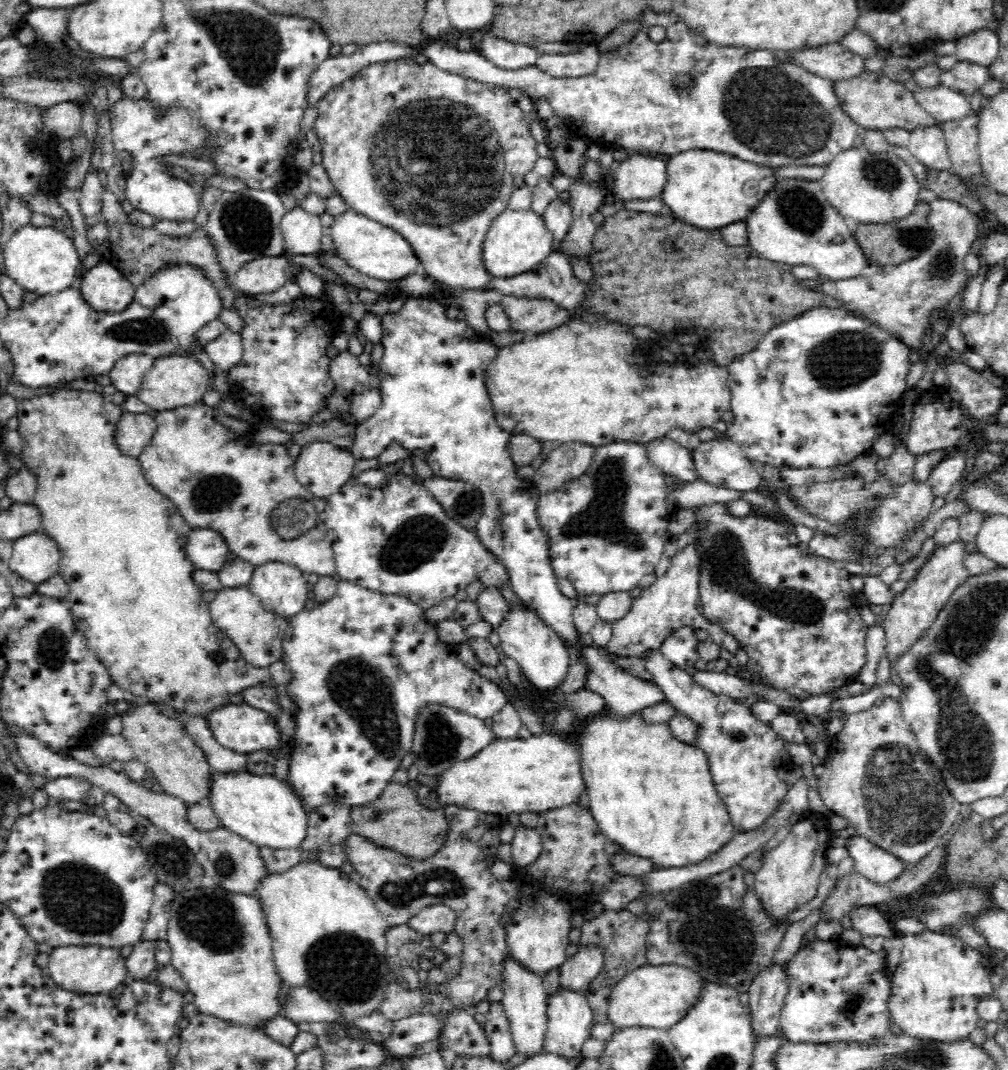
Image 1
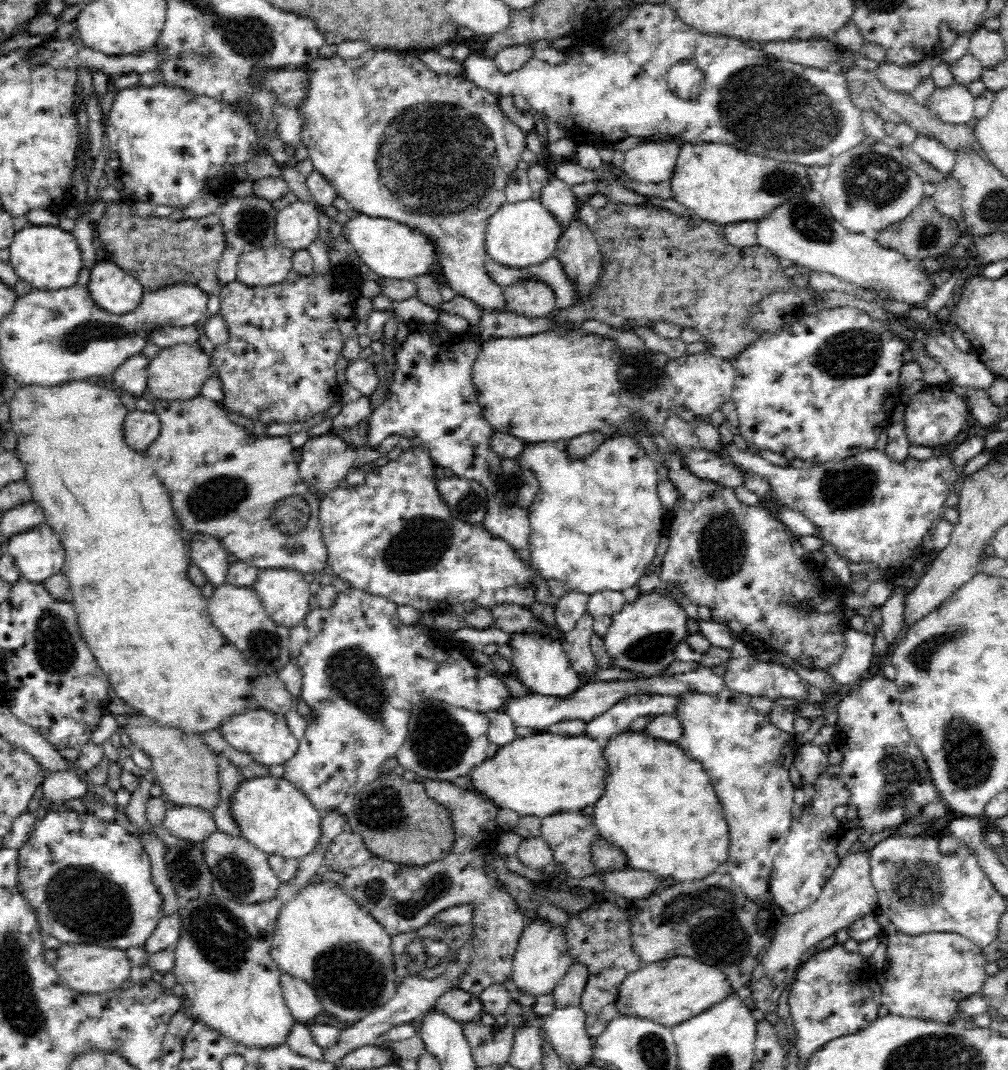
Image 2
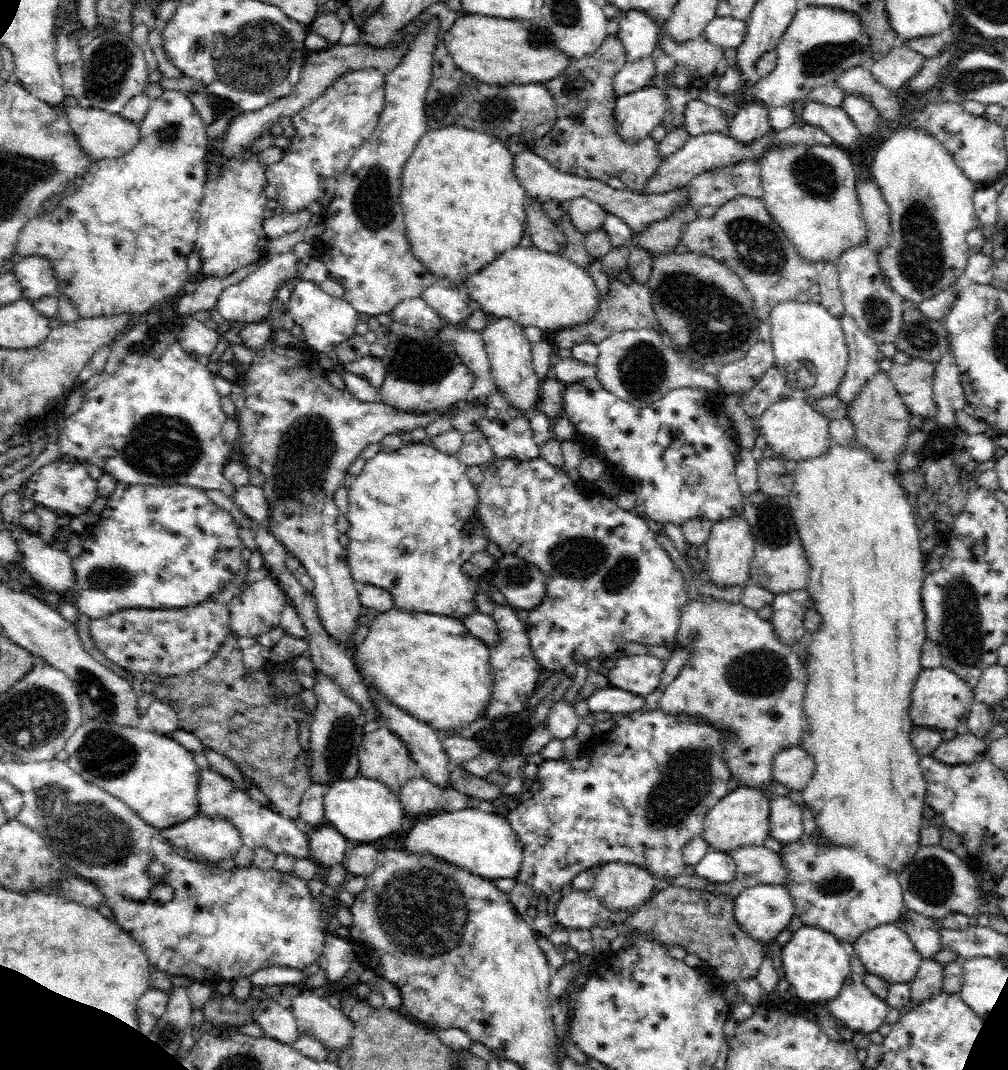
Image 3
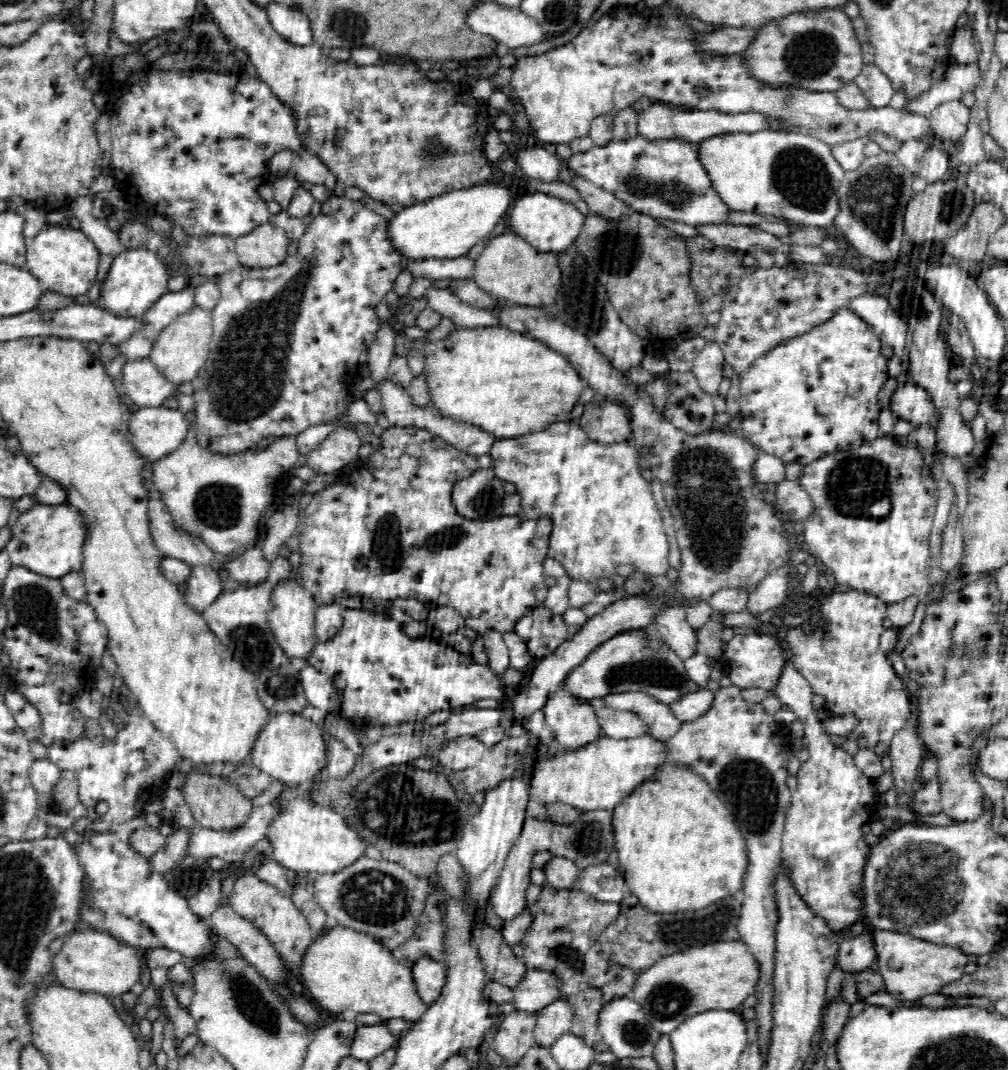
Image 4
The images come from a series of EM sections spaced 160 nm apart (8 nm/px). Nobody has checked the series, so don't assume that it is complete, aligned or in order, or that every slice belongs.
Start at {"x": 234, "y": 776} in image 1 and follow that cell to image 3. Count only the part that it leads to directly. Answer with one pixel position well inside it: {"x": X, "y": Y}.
{"x": 811, "y": 350}

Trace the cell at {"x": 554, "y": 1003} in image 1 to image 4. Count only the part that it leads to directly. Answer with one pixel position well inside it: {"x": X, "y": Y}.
{"x": 572, "y": 1056}

